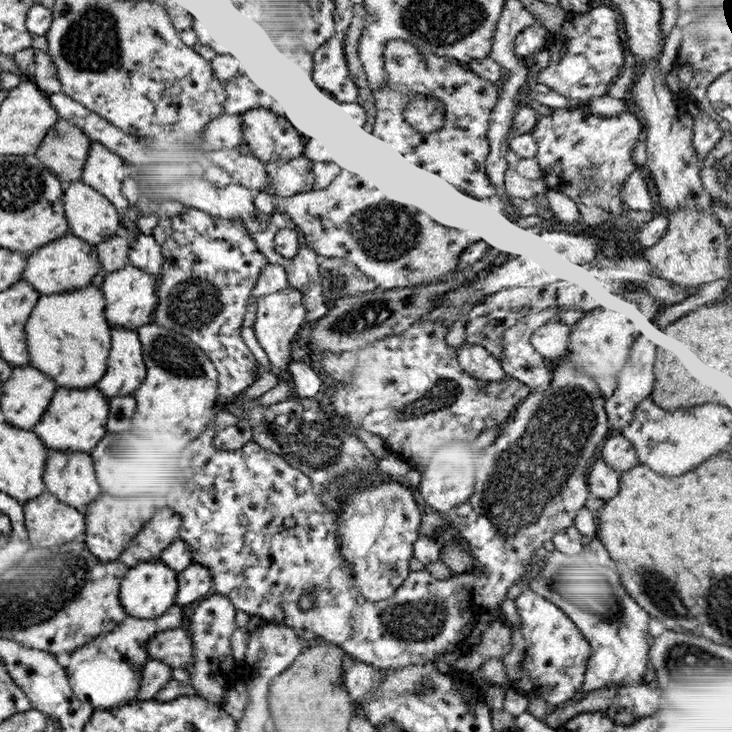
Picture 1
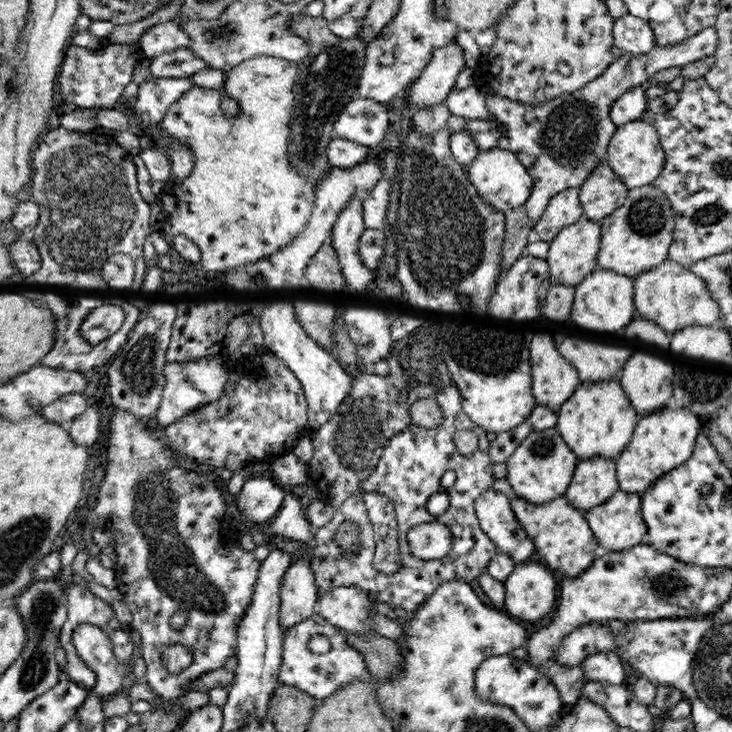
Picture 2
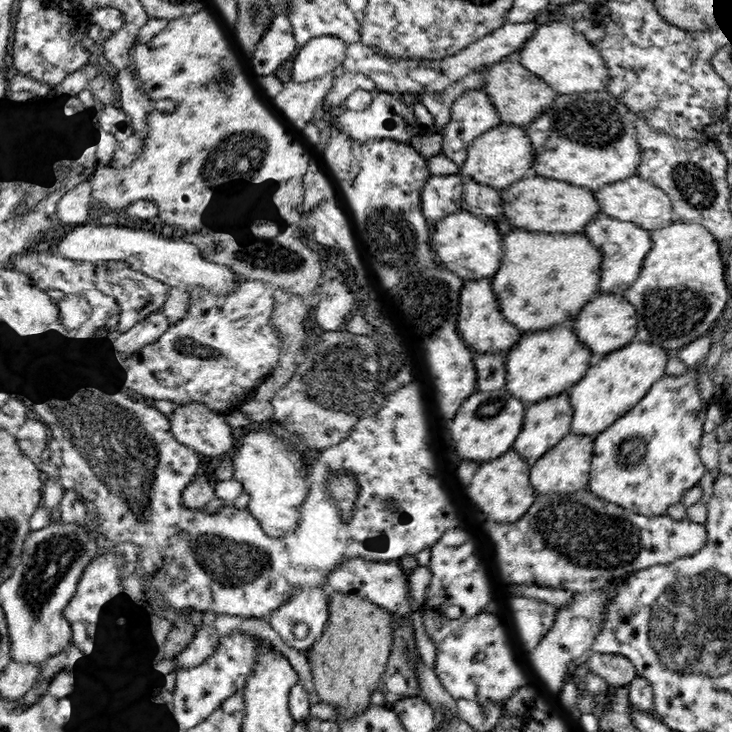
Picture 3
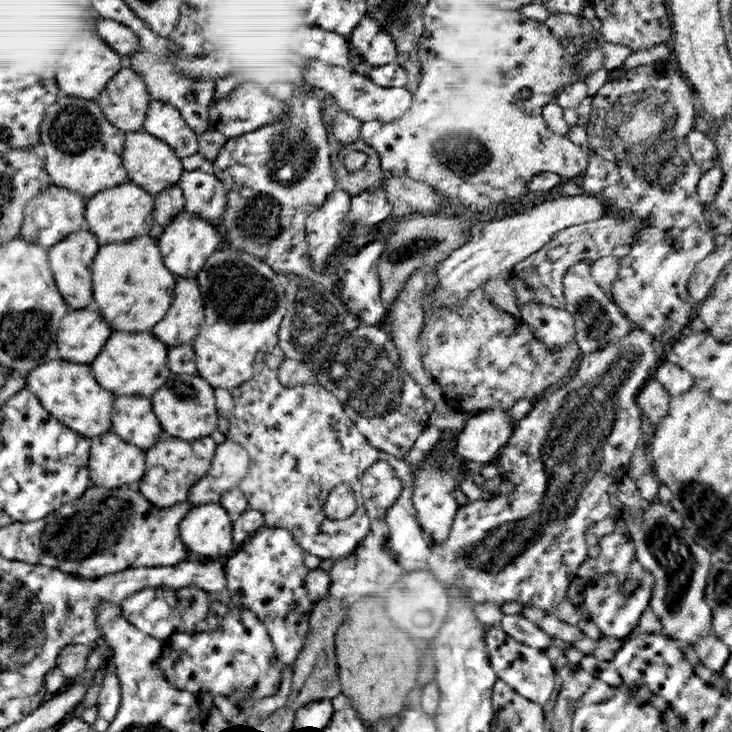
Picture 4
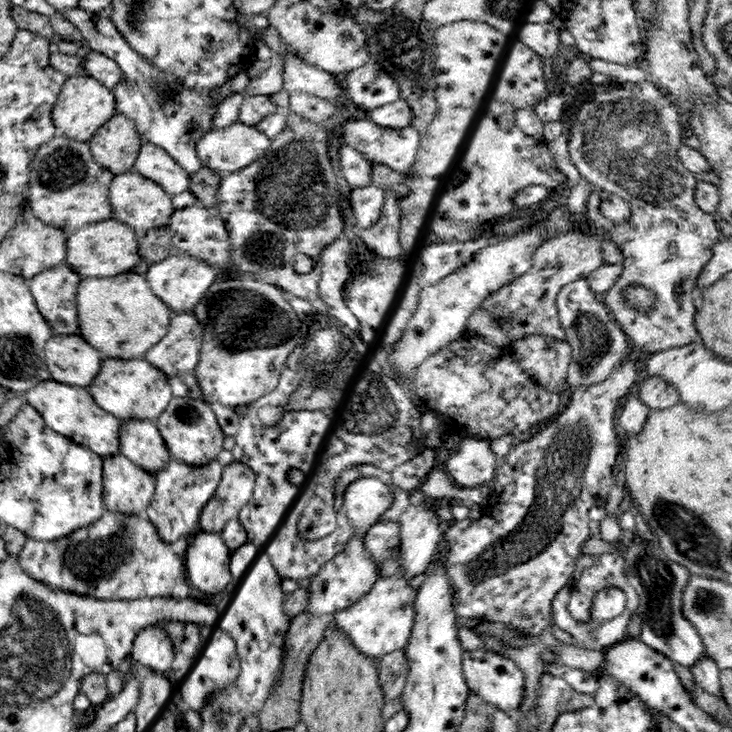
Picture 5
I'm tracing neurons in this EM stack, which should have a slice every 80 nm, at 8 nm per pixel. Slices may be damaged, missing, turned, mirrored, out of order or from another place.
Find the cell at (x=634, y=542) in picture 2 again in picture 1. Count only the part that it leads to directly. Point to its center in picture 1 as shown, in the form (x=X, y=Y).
(x=49, y=523)

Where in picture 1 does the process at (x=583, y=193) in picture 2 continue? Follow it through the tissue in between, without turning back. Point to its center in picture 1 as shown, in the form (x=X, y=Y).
(x=63, y=150)

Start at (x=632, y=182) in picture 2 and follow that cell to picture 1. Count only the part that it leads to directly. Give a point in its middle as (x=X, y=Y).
(x=21, y=120)

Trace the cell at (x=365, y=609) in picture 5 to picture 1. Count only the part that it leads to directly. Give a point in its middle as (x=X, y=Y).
(x=360, y=678)

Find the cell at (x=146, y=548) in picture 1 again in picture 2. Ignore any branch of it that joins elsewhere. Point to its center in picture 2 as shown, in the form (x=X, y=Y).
(x=494, y=511)

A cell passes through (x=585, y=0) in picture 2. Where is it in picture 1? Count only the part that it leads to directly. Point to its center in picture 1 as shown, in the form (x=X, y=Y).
(x=124, y=60)

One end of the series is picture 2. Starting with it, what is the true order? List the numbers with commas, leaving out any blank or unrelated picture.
2, 5, 4, 3, 1

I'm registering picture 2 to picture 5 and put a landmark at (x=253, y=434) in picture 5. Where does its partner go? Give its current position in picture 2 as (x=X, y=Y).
(x=481, y=463)

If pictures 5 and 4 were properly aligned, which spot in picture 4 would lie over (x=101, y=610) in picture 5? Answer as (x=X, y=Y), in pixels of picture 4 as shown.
(x=82, y=583)

